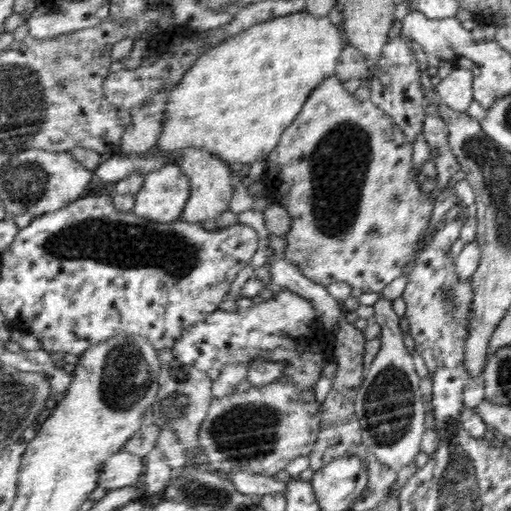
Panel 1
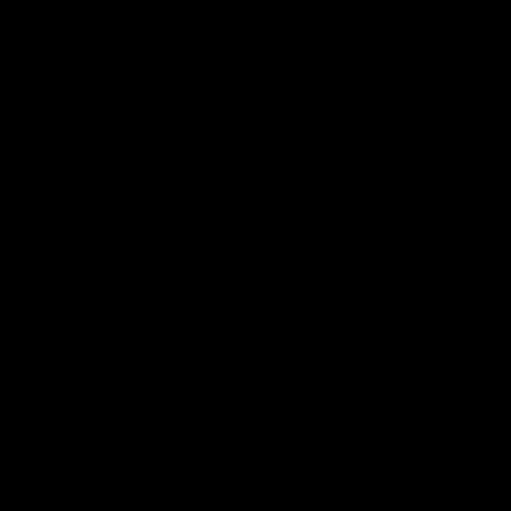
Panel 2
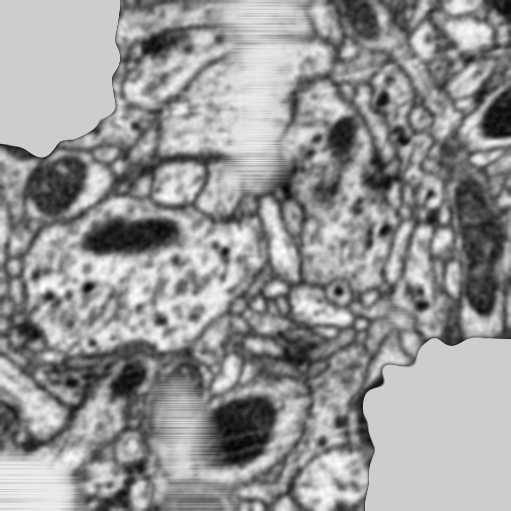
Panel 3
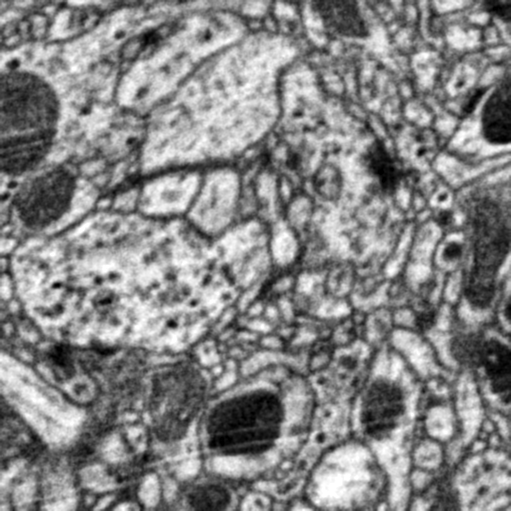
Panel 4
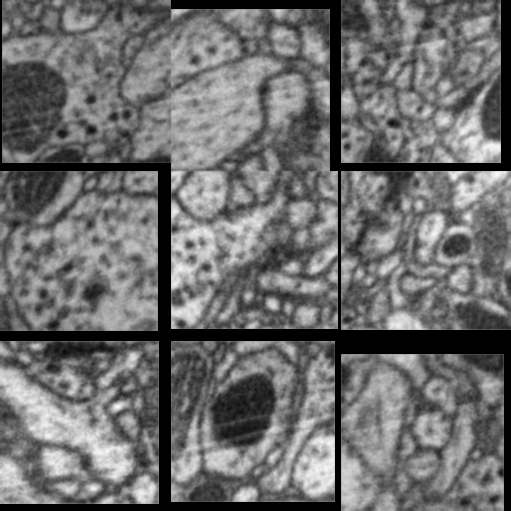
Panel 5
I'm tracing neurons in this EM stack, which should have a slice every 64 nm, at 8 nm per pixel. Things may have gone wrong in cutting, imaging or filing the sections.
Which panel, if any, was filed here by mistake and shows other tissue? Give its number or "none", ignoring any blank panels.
none

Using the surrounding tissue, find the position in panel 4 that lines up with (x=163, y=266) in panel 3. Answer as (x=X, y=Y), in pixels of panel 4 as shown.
(x=151, y=276)

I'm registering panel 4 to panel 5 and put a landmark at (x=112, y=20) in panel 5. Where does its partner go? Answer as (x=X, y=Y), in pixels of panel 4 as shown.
(x=109, y=21)

